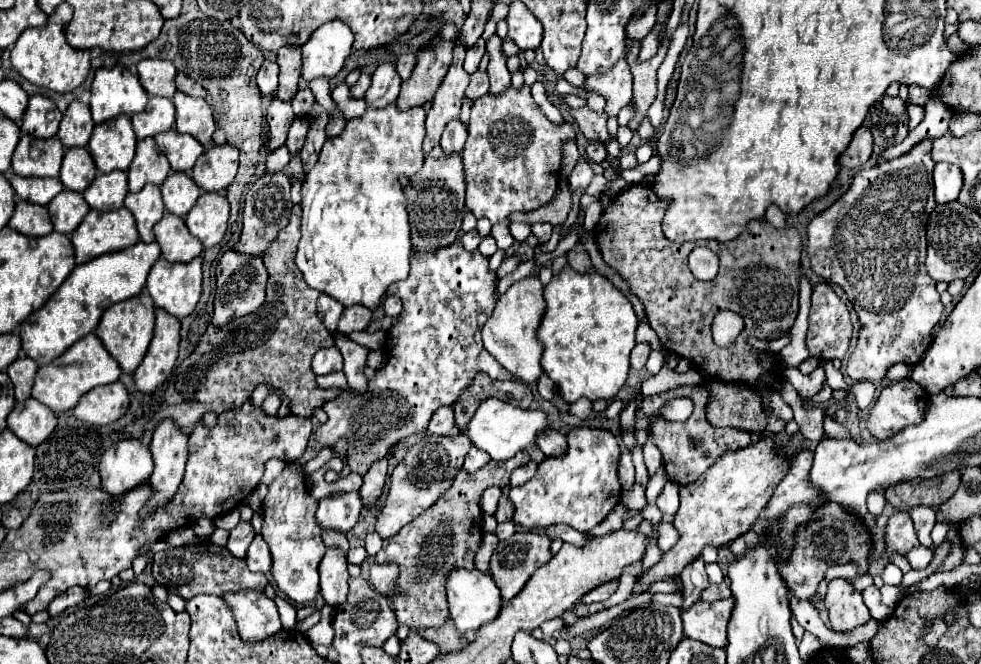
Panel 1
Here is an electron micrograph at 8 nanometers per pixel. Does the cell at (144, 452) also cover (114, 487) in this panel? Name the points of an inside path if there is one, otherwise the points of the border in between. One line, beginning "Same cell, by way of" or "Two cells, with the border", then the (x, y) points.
Same cell, by way of (115, 484)

